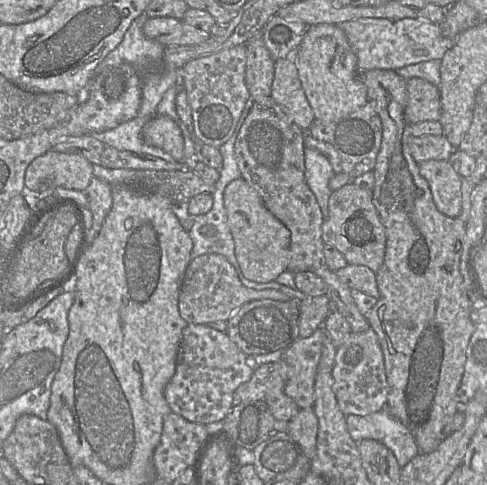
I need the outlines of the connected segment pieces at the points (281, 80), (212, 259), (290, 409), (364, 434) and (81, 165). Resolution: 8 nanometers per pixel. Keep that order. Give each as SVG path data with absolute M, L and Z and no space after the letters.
M298 48L274 63L271 97L305 132L314 120L296 68Z
M209 253L191 259L180 288L178 308L188 324L208 324L228 319L244 304L254 300L291 300L278 289L256 290L245 287L233 265L221 254Z
M284 359L258 366L250 380L241 384L233 393L233 404L250 401L267 403L278 420L290 421L299 412L298 405L284 392L289 365Z
M385 408L365 416L350 414L345 418L347 430L355 442L373 439L382 443L393 453L400 468L419 454L411 432Z
M51 149L29 164L24 184L36 192L57 187L84 191L93 177L93 165L82 155Z

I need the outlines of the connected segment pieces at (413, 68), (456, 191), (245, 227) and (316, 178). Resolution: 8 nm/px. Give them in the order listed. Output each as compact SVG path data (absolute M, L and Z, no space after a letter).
M359 18L336 25L344 31L361 71L394 70L406 81L422 78L439 87L440 60L455 41L444 37L439 25L413 18Z
M427 160L419 163L419 172L428 182L437 209L457 217L461 209L461 179L449 160Z
M243 178L227 184L223 202L234 240L235 257L243 275L259 283L276 280L287 270L290 259L291 233L288 228L265 207L257 191Z
M310 147L304 148L304 178L320 206L323 221L328 216L328 200L332 193L332 190L329 187L329 181L333 174L334 172L329 160L322 153Z

